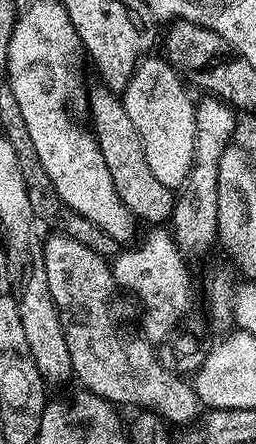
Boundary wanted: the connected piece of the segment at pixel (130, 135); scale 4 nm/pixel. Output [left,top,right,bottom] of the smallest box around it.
[88,87,175,226]

